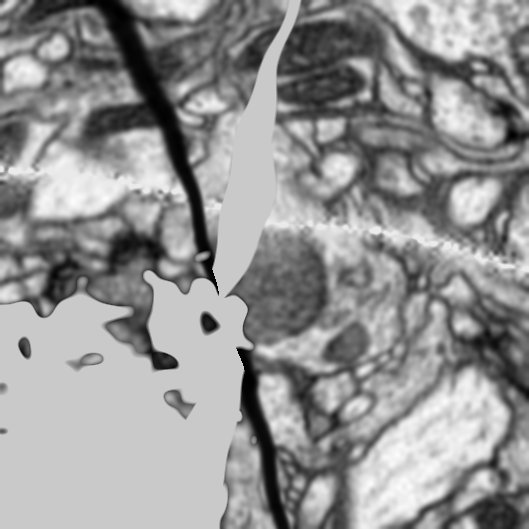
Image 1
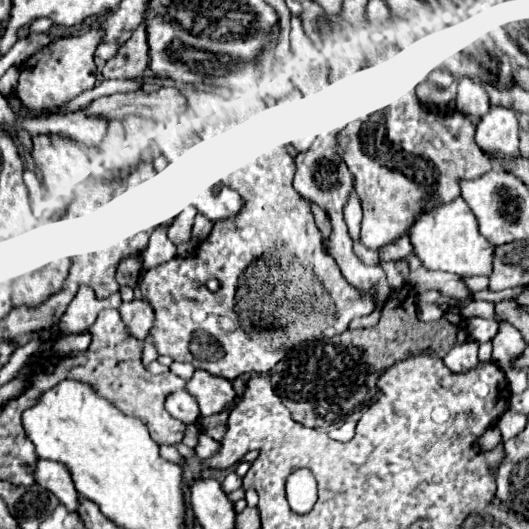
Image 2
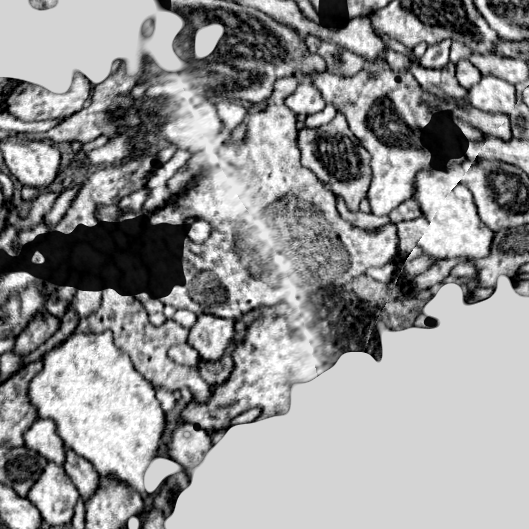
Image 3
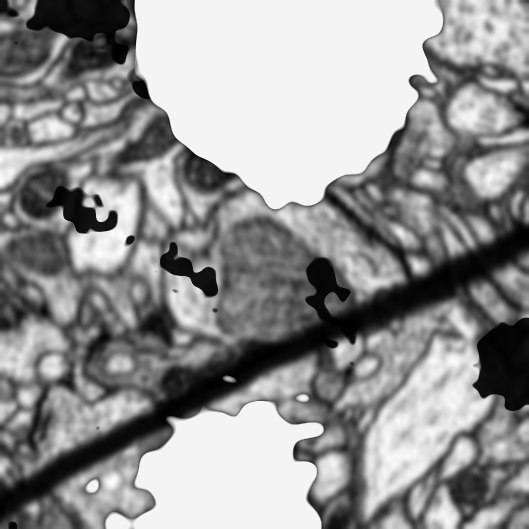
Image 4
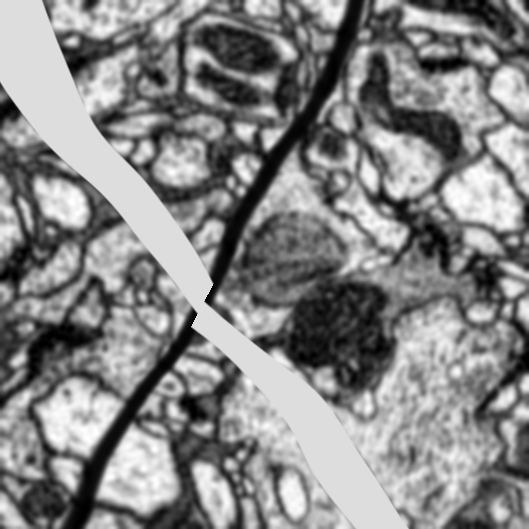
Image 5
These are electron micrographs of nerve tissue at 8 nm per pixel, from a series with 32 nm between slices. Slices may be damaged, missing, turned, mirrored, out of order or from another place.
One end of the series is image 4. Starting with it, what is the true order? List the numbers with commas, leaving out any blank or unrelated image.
4, 3, 1, 2, 5

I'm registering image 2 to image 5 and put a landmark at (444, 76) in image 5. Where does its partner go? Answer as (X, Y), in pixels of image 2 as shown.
(440, 119)

